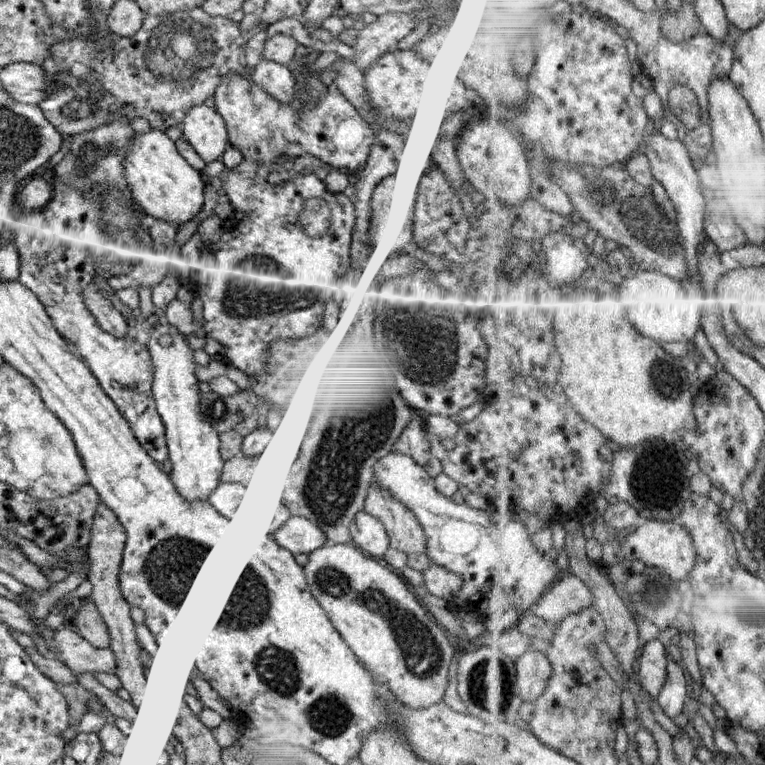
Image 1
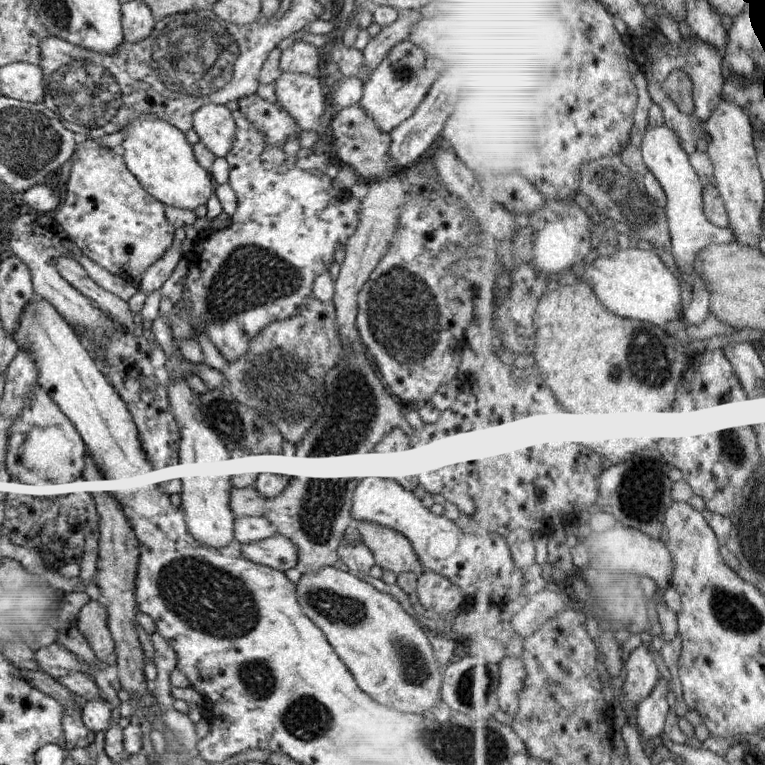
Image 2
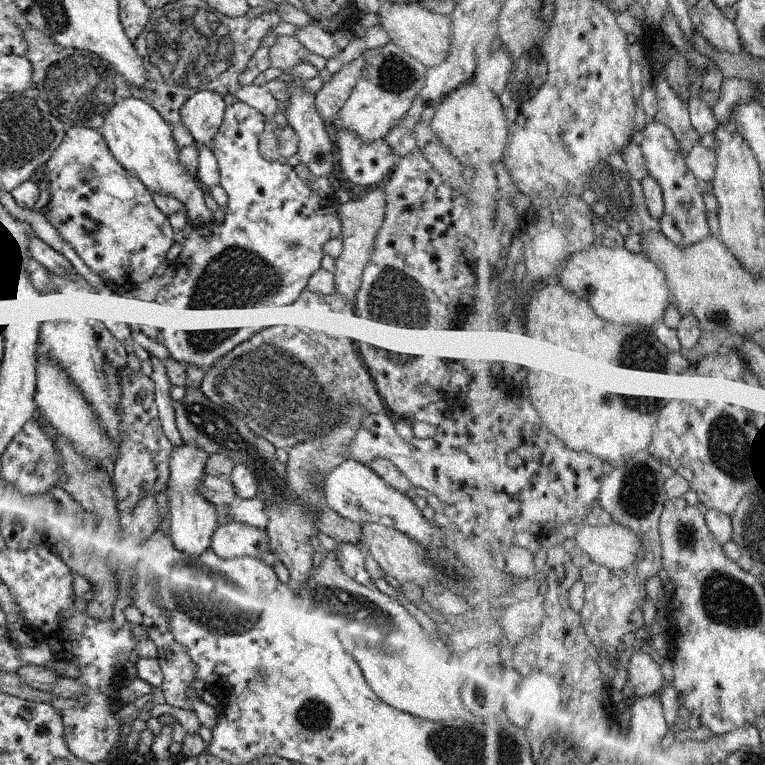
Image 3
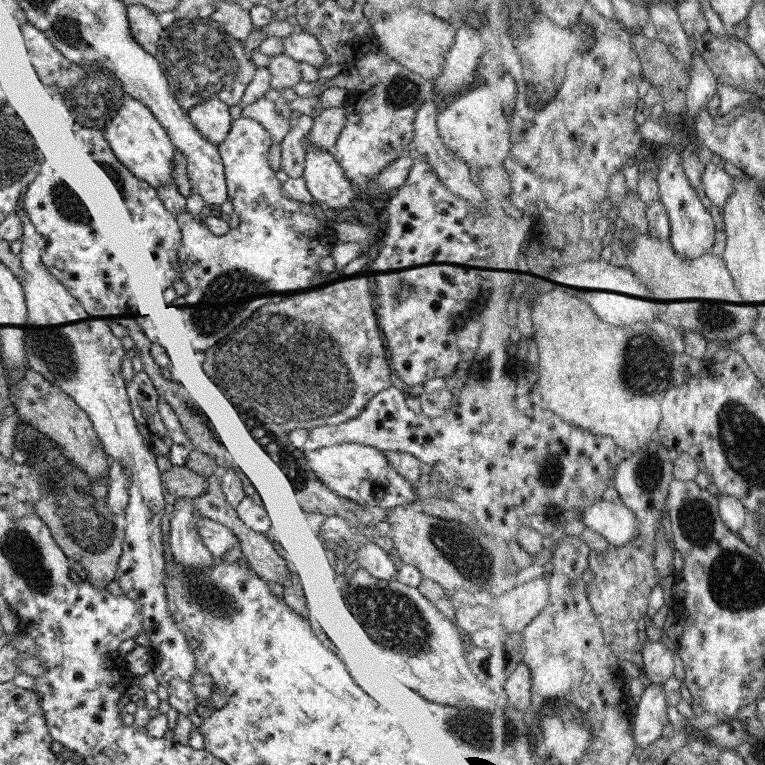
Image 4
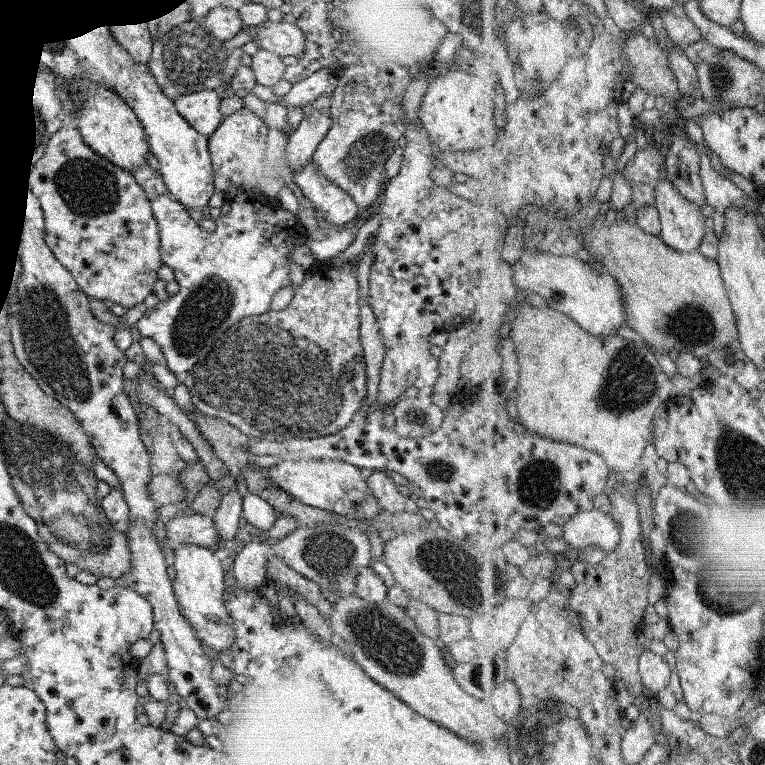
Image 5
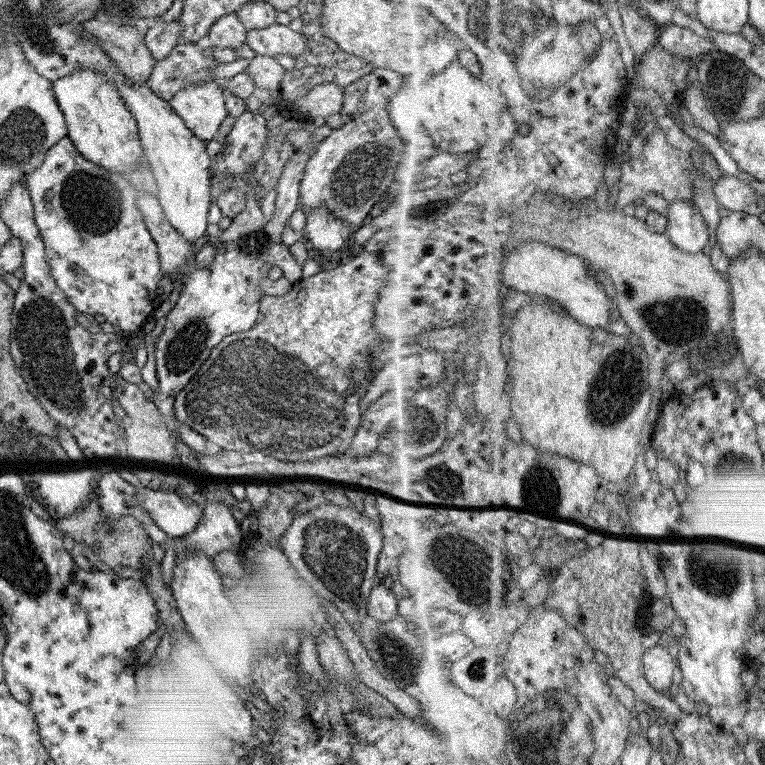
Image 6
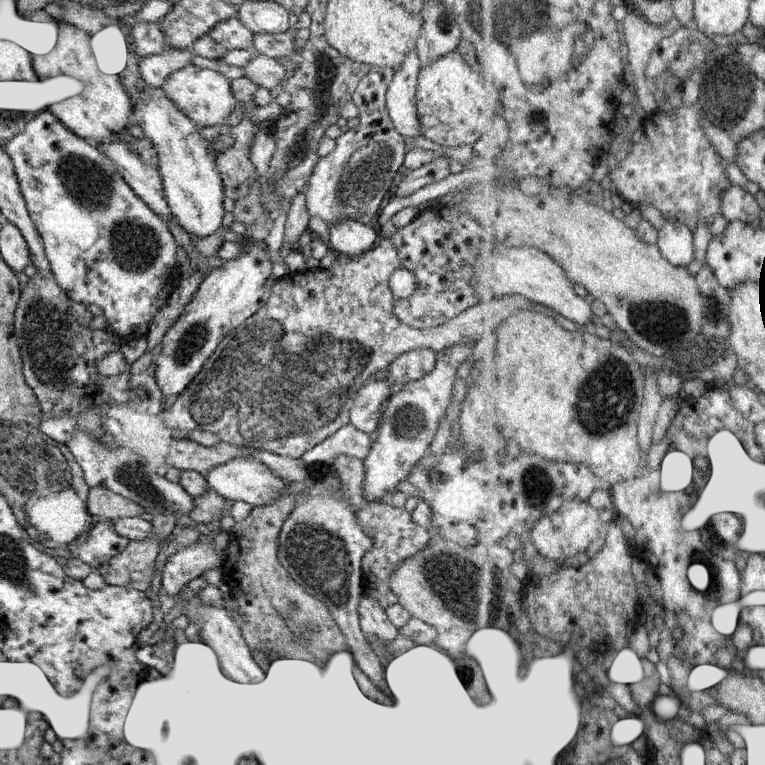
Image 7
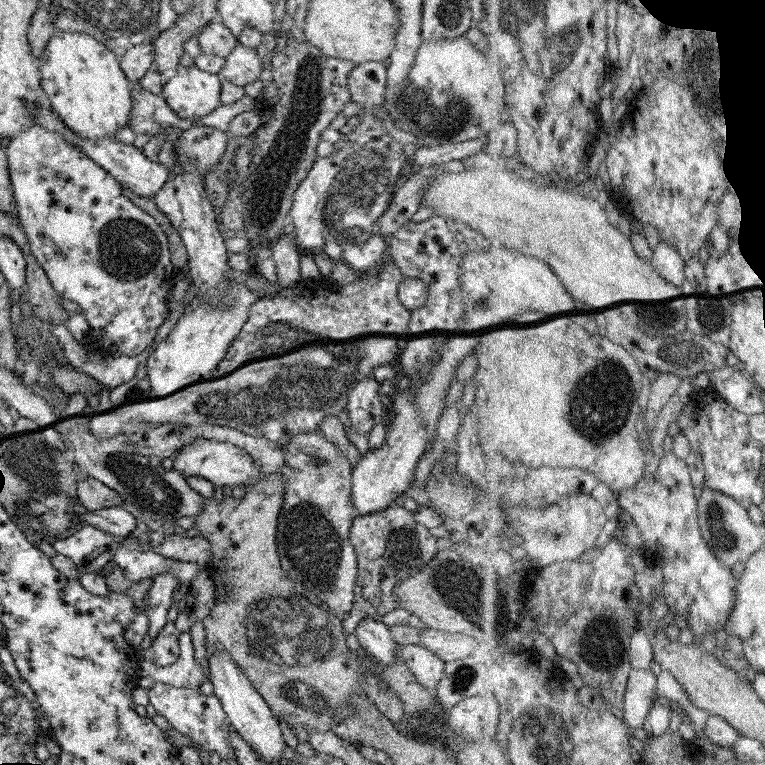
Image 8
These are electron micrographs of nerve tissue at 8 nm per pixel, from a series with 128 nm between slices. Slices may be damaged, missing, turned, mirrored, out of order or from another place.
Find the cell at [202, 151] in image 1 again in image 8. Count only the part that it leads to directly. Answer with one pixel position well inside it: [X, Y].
[191, 95]

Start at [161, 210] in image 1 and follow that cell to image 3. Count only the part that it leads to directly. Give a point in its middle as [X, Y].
[140, 140]

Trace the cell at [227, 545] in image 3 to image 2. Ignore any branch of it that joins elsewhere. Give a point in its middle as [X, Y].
[279, 552]

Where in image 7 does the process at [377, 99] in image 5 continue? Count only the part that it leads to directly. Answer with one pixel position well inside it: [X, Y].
[370, 94]

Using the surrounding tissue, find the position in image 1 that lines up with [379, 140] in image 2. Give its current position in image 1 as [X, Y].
[362, 146]

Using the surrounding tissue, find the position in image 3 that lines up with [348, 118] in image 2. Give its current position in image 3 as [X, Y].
[343, 115]

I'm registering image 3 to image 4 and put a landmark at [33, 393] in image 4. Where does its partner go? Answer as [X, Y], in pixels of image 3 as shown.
[30, 411]

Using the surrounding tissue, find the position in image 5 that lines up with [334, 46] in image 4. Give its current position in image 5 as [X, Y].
[330, 41]

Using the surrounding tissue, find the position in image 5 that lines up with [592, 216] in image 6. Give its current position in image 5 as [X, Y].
[585, 216]

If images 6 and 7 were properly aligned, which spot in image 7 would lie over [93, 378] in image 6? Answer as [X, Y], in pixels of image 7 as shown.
[99, 378]

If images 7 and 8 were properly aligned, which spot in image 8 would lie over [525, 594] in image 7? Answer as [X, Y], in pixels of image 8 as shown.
[530, 595]

